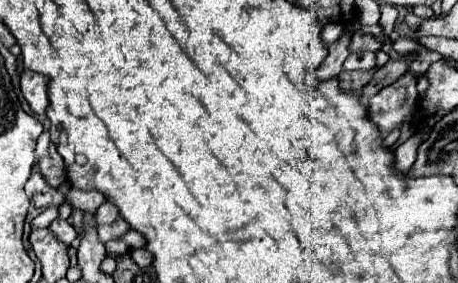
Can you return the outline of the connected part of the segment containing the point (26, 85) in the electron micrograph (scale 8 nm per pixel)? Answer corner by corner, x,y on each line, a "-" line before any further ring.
33,71
21,73
21,91
23,91
27,103
31,105
33,113
37,113
37,115
45,115
47,105
49,105
47,83
49,83
49,77
45,77
41,73
33,73

